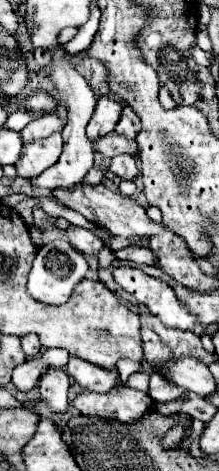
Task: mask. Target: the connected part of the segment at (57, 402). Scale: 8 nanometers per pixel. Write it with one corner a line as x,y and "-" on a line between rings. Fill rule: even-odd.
47,369
39,379
39,399
55,413
63,413
69,407
69,377
63,369

